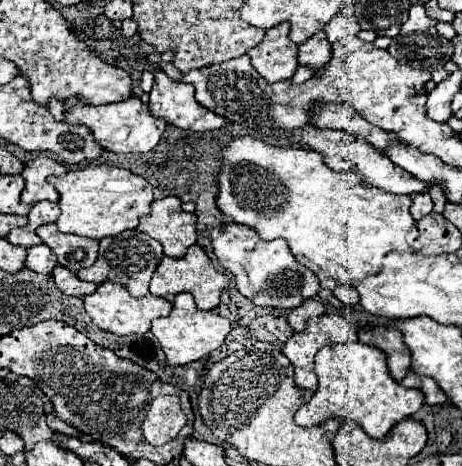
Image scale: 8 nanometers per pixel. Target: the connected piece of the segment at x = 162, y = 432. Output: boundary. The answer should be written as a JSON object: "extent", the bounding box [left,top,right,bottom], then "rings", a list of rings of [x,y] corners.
{"extent":[143,396,185,446],"rings":[[[157,396],[143,420],[143,436],[149,442],[157,442],[157,446],[177,438],[181,428],[185,426],[185,414],[179,408],[177,396]]]}

